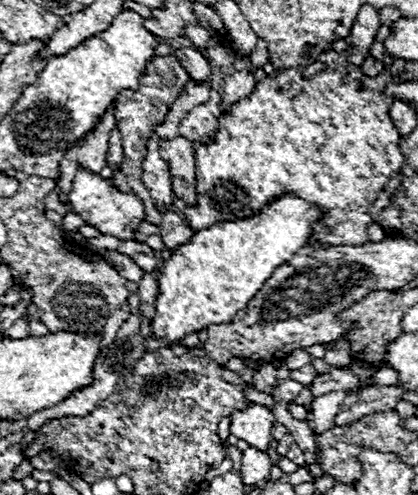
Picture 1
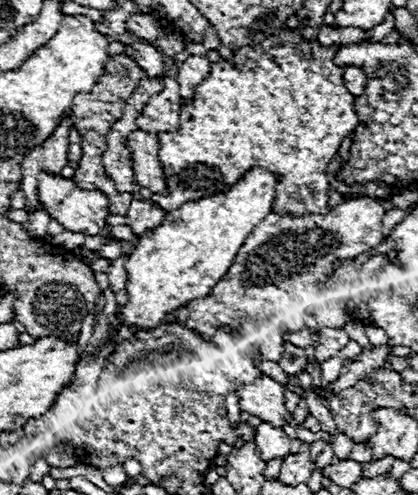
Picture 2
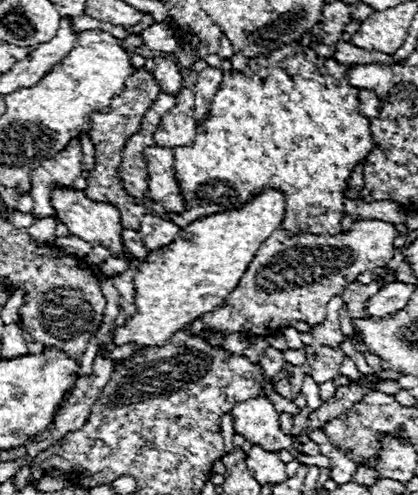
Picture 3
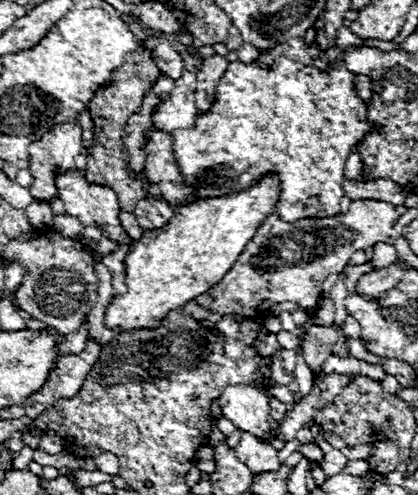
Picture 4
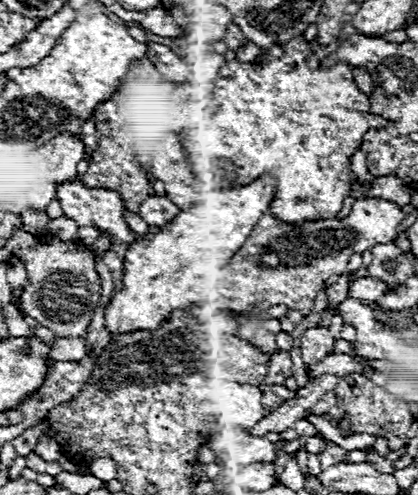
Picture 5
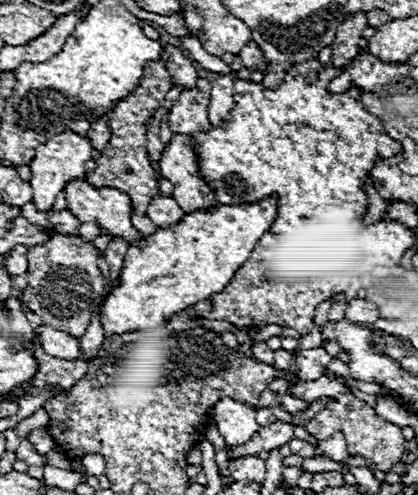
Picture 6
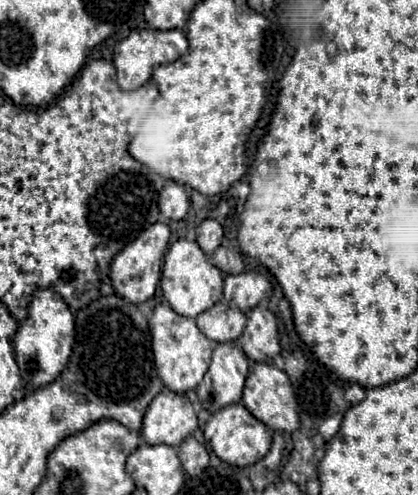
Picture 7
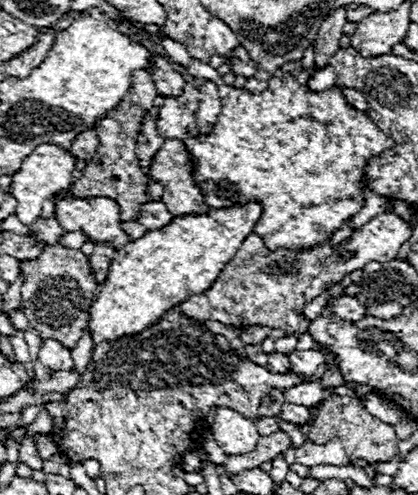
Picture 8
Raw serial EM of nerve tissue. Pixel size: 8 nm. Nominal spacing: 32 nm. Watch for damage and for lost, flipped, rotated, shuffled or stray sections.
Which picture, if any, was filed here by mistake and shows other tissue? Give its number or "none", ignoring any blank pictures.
7

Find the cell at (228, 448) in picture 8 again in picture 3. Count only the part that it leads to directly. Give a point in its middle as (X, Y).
(257, 419)

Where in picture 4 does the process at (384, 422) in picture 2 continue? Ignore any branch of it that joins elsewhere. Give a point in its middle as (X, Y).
(386, 459)

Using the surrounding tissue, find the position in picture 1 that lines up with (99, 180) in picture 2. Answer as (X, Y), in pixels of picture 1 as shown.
(138, 186)

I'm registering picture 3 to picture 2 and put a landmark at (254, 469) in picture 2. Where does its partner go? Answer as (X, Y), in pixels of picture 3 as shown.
(248, 490)

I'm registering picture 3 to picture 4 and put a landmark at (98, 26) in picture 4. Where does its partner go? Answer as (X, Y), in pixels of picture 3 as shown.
(100, 58)

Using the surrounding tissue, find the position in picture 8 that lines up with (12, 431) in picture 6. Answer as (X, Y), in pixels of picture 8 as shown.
(13, 439)

